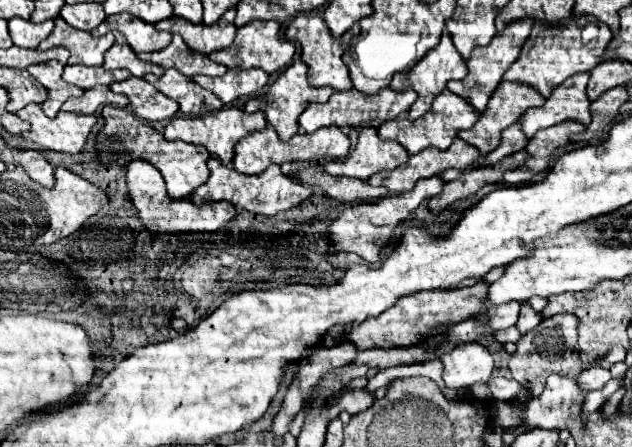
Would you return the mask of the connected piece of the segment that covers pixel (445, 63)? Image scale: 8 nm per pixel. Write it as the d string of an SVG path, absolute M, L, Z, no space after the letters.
M444 30L442 38L440 38L440 44L434 46L434 50L430 50L430 54L426 54L426 58L422 58L422 62L418 62L418 66L414 66L414 70L408 70L406 74L396 74L390 88L394 88L394 90L412 88L418 94L416 102L412 104L412 108L408 112L408 118L416 120L416 118L420 118L422 114L426 114L430 110L432 100L438 94L442 94L448 80L462 80L466 74L468 74L466 60L462 60L462 54L458 54L458 50L456 50L456 46L454 46L454 42L450 38L450 32Z

